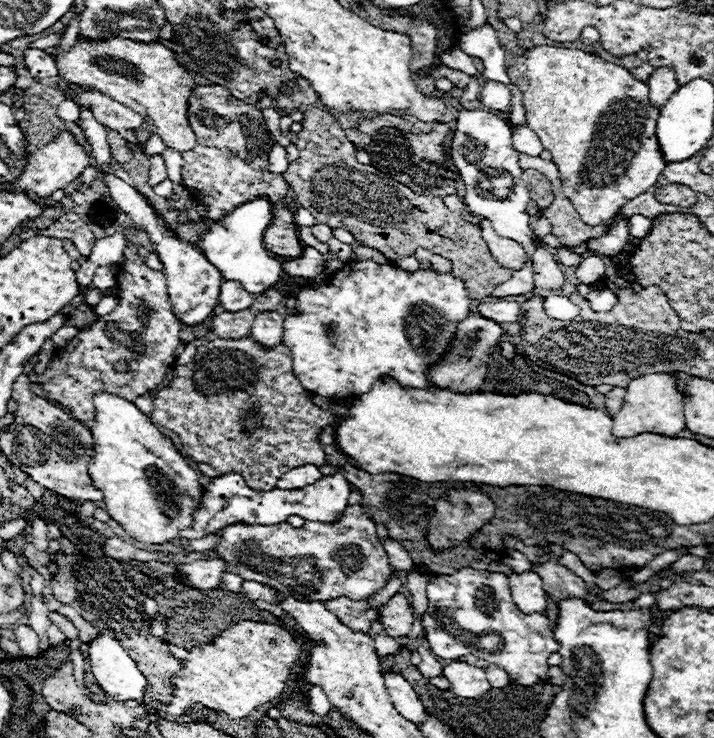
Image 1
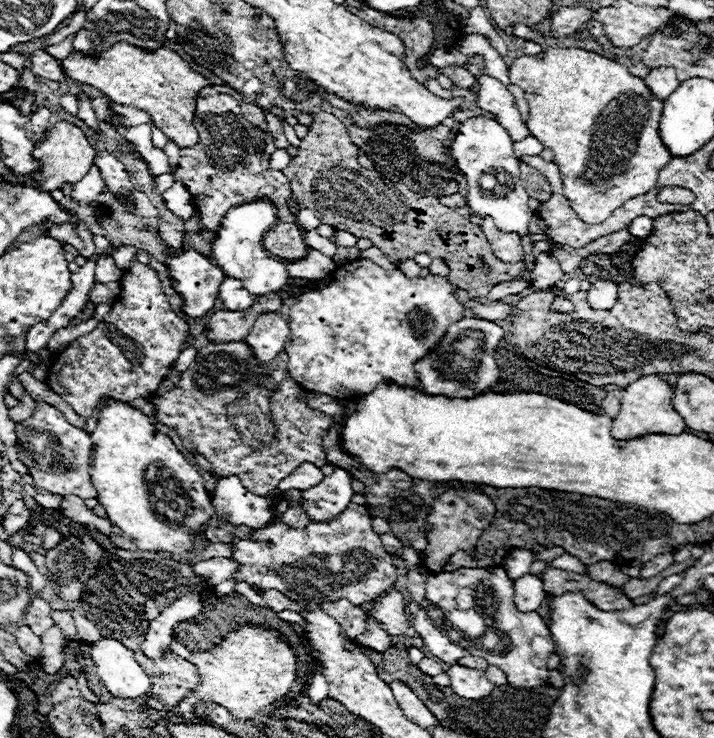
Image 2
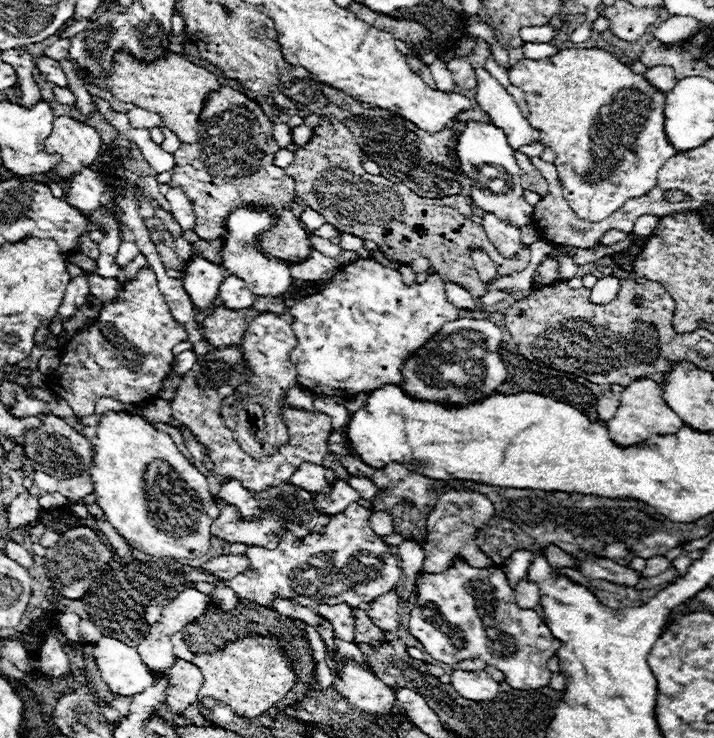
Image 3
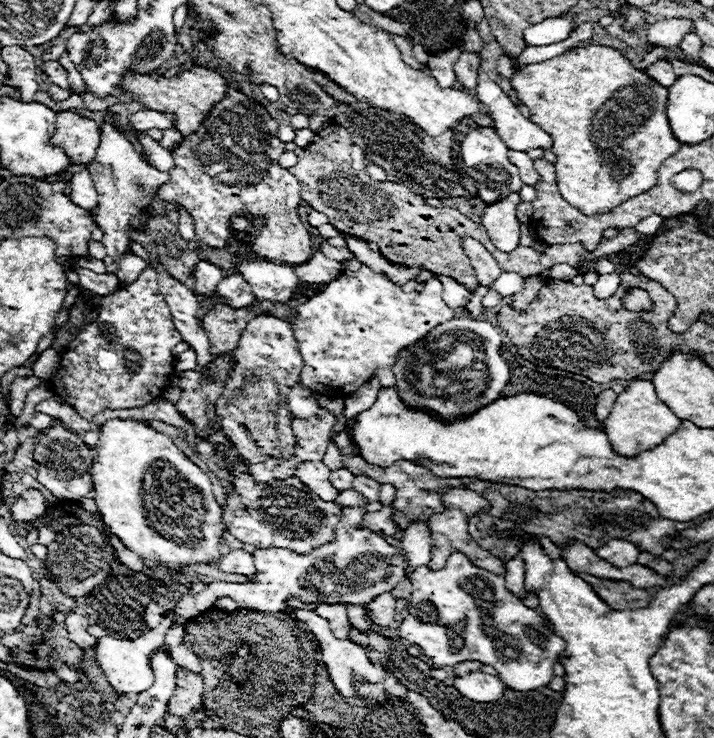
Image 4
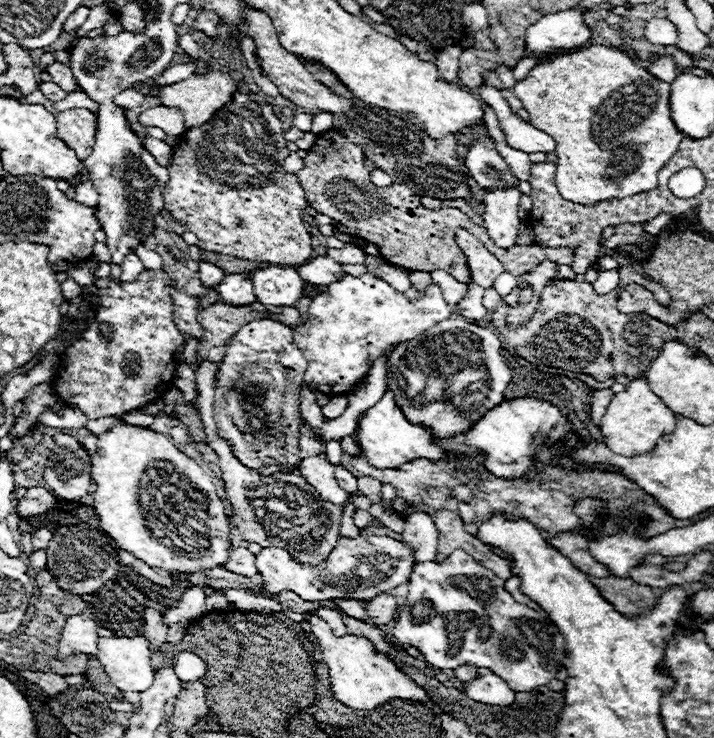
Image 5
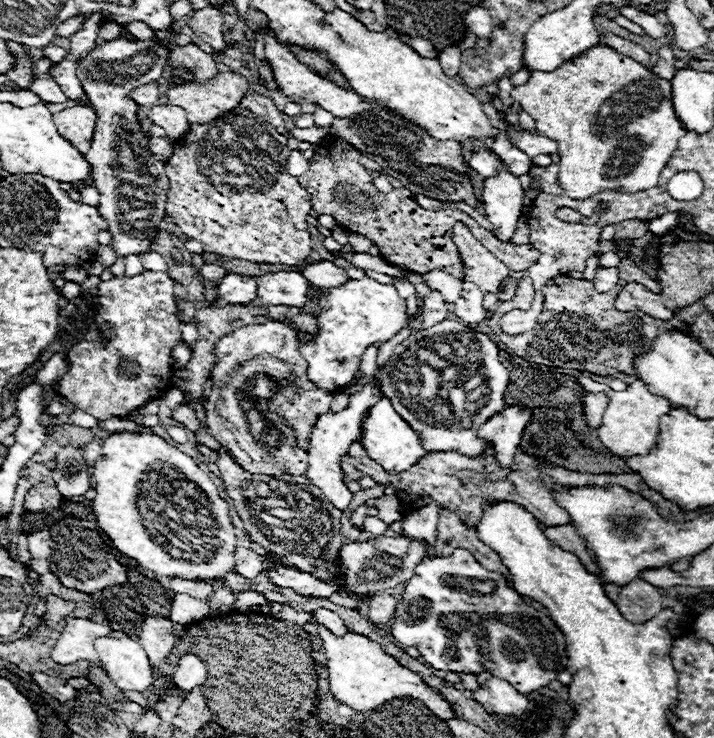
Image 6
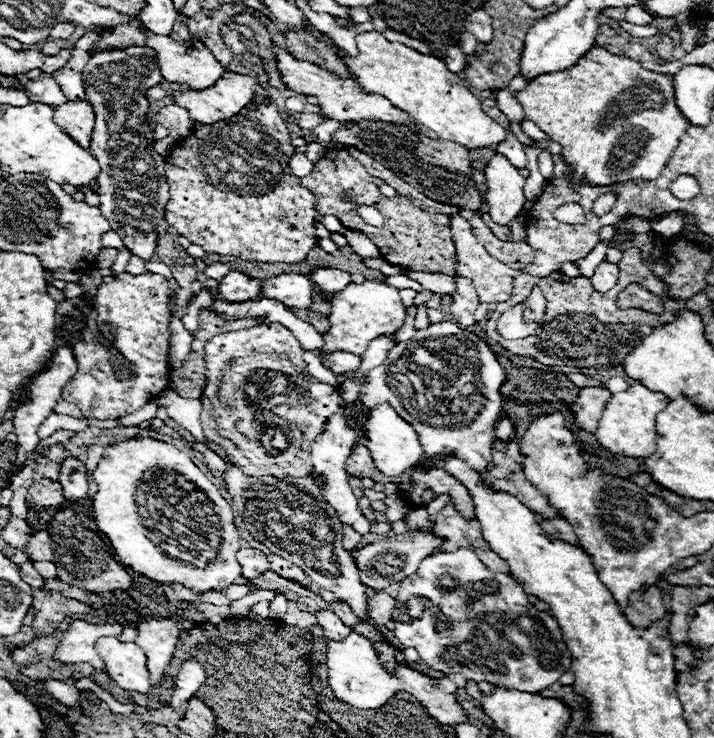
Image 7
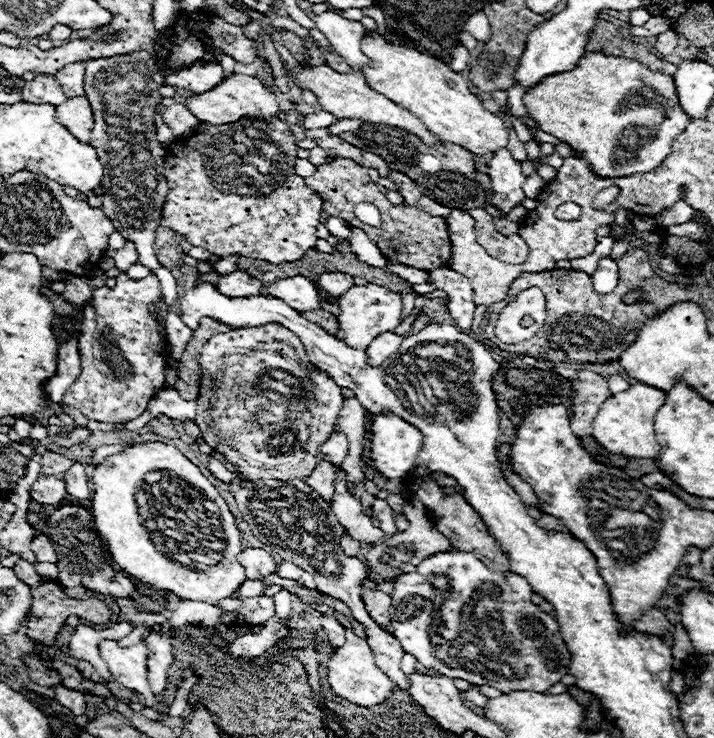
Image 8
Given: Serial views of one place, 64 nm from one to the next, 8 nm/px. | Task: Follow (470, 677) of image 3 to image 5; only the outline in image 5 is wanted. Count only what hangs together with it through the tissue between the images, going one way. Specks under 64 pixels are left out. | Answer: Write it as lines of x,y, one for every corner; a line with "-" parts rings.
496,674
476,676
472,682
462,684
462,692
468,694
468,698
472,700
488,702
494,706
510,706
514,702
514,692

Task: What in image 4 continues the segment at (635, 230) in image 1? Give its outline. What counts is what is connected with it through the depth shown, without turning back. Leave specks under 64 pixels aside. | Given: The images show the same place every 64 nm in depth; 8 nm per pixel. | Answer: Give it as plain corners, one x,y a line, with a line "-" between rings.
648,216
648,218
642,218
638,224
636,224
636,230
640,234
646,234
646,236
652,236
658,232
658,228
662,226
664,218
662,216

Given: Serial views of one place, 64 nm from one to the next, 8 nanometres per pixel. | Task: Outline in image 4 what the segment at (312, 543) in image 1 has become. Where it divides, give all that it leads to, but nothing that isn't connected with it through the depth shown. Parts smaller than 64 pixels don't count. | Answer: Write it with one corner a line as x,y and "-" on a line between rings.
350,506
342,510
340,522
336,524
336,532
332,542
310,550
308,554
296,554
288,548
258,548
252,552
256,564
256,576
250,582
230,584
214,582
209,584
202,594
192,594
190,590
176,602
176,608
170,610
174,614
174,624
188,624
188,620
196,618
204,610
212,606
216,598
230,596
238,608
250,610
266,610
280,612
288,596
300,598
304,604
358,604
364,606
372,602
382,592
390,592
404,578
406,558
396,552
386,538
374,534
372,530
362,526
366,510

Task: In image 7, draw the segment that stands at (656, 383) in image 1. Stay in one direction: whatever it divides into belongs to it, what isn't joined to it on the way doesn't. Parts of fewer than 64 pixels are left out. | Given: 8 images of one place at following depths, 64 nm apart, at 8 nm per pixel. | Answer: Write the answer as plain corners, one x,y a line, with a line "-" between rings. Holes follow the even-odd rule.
571,372
571,373
567,373
566,375
579,388
605,386
604,383
600,383
600,382
598,382
596,380
593,380
592,378
588,378
585,375
581,374
581,373
572,373
-
636,382
624,392
612,394
610,402
604,408
600,418
596,440
610,452
630,456
630,458
644,458
656,452
656,416
668,406
668,398
664,394
648,390
644,384

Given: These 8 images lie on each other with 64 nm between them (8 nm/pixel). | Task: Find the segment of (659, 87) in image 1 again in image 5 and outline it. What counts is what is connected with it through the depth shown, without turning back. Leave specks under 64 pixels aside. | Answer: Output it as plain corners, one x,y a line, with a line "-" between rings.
662,56
662,58
658,58
654,64
650,64
650,66
648,66
648,72
650,72
652,76
656,76
658,80
668,82
668,84
678,76
678,74
676,74
676,64
674,64
674,60
668,58
668,56

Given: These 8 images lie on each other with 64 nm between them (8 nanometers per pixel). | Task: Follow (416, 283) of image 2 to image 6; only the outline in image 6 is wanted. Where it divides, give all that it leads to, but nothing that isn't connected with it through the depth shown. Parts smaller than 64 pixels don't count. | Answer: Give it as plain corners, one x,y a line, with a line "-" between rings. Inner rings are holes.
364,276
362,280
348,280
338,288
330,288
328,294
318,300
318,308
318,332
312,334
314,340
298,340
298,346
308,362
308,380
318,388
326,388
330,392
338,392
354,380
360,370
362,354
368,346
382,346
408,326
406,300
398,296
394,286
380,284
368,276
-
432,290
423,302
423,311
421,310
421,326
410,326
412,334
424,330
424,328
430,328
436,324
436,322
442,322
448,318
448,306
442,298
442,294
438,290

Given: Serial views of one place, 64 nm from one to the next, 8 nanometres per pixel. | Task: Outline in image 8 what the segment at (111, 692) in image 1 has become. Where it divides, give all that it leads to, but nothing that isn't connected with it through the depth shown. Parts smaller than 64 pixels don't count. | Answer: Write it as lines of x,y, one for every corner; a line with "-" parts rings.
102,640
100,642
100,656
108,664
110,674
118,684
122,684
128,690
134,690
138,694
148,694
150,686
146,680
146,646
134,644
134,646
118,646
114,640

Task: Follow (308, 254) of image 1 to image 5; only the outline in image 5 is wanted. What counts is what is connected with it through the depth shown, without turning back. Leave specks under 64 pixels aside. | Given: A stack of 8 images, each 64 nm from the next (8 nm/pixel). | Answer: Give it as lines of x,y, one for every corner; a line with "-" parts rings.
316,256
314,260
298,266
296,270
298,270
302,280
306,280
310,284
316,284
316,286
328,286
328,284
344,278
342,264
334,262
328,256

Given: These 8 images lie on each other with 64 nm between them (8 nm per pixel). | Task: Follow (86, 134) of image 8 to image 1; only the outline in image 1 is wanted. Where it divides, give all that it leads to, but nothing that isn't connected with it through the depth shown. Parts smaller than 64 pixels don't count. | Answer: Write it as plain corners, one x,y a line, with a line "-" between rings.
64,132
64,134
58,134
54,142
50,142
48,146
44,146
40,150
36,150
30,156
28,164
24,166
22,174
16,178
16,182
12,184
12,188
18,190
18,192
24,192
24,194
30,194
30,196
46,198
54,190
68,186
74,178
78,178
82,174
82,170
86,166
90,166
88,154
84,152
84,148
80,144
74,142
74,136
70,132

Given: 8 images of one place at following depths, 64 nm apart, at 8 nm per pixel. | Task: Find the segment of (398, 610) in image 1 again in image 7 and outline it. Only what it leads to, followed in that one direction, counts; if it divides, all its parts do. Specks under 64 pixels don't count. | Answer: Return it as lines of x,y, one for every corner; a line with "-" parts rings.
370,592
368,596
368,618
376,624
376,626
384,626
392,620
392,610
394,610
396,600
386,594
386,592

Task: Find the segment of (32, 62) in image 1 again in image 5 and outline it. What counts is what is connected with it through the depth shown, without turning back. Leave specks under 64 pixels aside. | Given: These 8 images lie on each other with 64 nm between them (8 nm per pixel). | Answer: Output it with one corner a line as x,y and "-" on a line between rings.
54,62
54,64
50,64
48,68
46,68
46,72
52,76
52,82
54,84
58,84
64,92
74,92
74,90
78,90
76,88
76,84
74,84
74,76
72,76
72,70
68,68
68,66
64,66
64,64
60,64
60,62

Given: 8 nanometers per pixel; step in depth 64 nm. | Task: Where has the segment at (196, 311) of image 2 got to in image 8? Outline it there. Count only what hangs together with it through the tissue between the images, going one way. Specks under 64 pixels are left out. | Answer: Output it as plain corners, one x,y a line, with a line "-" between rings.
226,256
226,258
218,260
218,262
214,262
212,264
212,270
216,274
220,274
220,276
226,276
226,274
230,274
230,272
236,270
236,258
234,256

